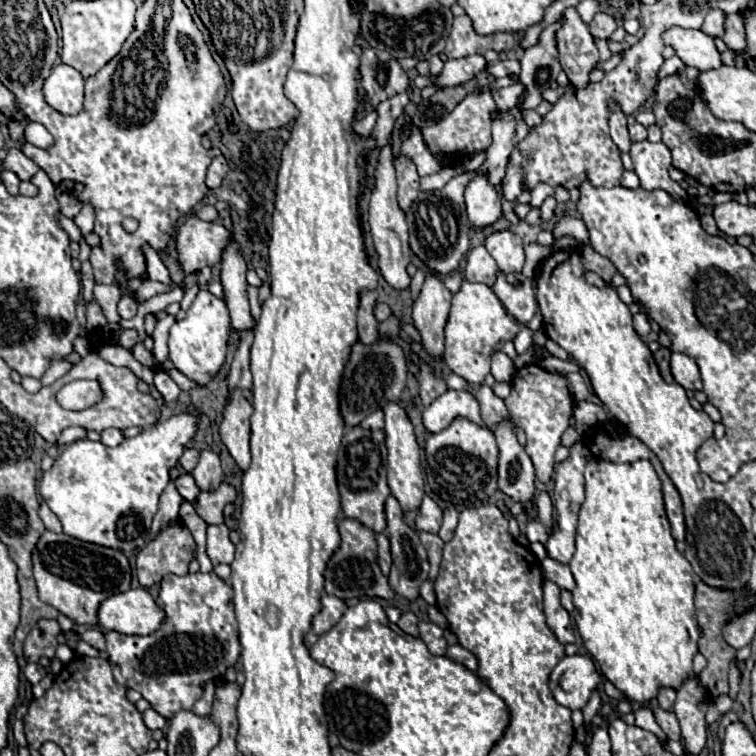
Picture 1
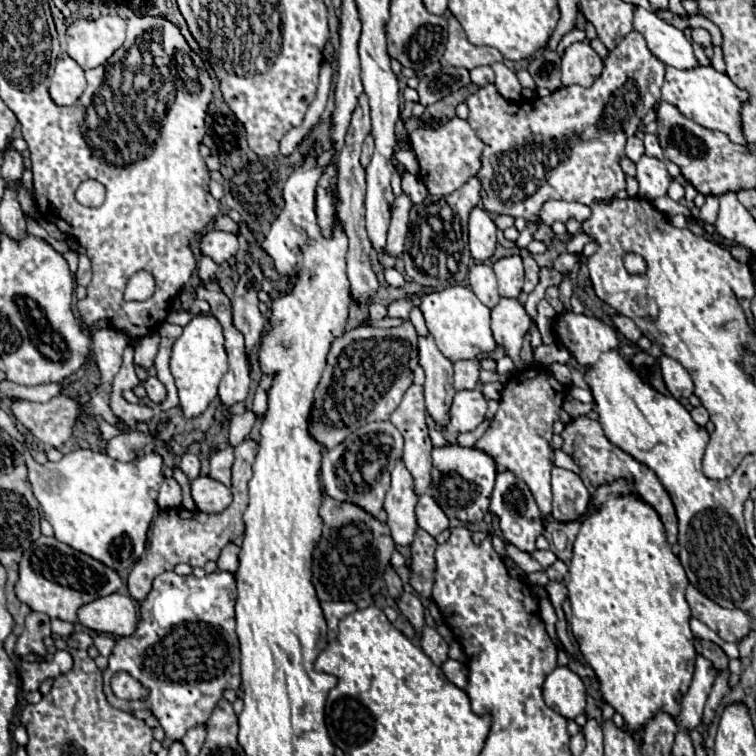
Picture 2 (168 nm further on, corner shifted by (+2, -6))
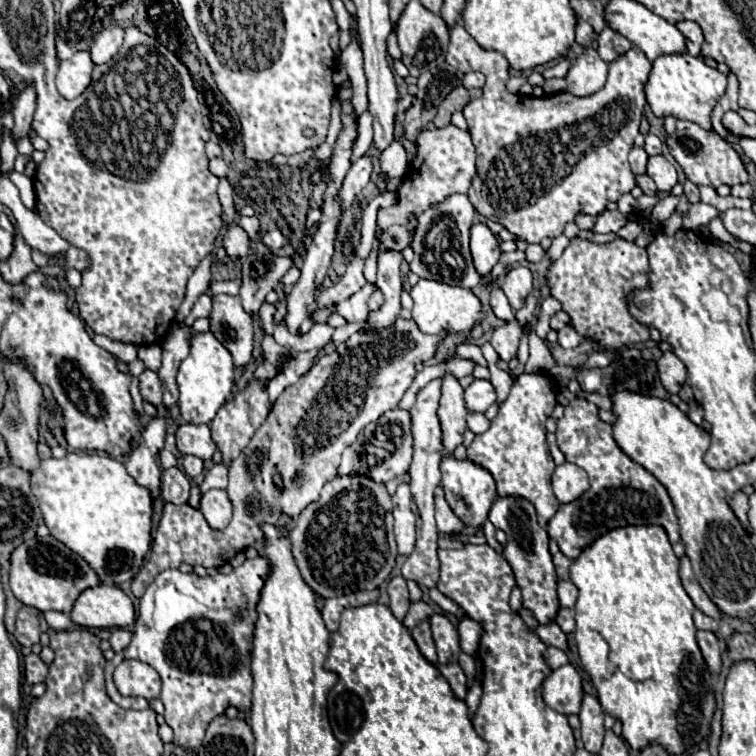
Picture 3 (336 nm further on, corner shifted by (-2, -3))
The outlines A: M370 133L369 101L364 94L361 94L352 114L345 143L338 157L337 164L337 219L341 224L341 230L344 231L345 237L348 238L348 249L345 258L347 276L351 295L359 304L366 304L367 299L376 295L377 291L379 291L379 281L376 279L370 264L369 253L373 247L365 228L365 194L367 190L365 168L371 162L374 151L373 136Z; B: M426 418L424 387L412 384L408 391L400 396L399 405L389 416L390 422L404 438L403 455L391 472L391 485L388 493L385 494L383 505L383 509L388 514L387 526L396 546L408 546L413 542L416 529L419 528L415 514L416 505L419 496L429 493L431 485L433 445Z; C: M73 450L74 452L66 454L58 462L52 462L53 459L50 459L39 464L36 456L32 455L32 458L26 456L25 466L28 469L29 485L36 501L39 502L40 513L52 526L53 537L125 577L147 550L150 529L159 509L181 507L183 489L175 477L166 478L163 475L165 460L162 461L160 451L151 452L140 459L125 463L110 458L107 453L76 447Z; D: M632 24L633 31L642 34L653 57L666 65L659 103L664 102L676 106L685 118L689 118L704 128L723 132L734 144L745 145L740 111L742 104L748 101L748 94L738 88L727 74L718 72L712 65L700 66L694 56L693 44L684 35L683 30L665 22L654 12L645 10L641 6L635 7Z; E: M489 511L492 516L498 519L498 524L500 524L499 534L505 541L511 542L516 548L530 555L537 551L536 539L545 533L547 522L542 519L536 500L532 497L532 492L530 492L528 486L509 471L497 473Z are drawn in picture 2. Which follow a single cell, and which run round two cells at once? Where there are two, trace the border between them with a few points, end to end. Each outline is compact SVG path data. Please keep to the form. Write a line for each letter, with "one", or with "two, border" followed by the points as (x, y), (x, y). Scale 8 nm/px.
A: two, border (370, 134), (363, 140), (360, 148), (359, 163), (364, 169)
B: two, border (401, 459), (412, 478), (412, 488), (418, 497)
C: two, border (165, 477), (159, 484), (156, 496), (159, 508)
D: two, border (666, 65), (684, 69), (698, 65)
E: one

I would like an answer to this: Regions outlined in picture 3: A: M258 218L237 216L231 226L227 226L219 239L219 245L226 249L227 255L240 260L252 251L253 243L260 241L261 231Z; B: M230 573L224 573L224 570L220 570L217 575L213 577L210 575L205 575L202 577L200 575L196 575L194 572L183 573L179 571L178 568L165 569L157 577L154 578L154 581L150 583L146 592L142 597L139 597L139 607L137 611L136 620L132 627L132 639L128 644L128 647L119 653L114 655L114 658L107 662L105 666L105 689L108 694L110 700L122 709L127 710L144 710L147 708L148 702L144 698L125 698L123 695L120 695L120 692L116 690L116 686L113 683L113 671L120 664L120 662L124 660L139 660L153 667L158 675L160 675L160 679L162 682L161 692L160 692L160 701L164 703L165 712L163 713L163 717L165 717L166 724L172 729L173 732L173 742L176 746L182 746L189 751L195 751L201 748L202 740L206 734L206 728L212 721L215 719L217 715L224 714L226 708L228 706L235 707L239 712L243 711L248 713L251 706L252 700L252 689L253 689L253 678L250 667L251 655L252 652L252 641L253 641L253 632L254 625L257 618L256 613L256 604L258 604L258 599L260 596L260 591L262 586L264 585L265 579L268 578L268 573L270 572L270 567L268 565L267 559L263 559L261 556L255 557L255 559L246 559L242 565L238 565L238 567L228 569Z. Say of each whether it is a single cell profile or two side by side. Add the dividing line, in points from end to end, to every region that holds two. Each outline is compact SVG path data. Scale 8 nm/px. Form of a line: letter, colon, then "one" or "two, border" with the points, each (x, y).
A: two, border (235, 221), (245, 232), (252, 243)
B: one

